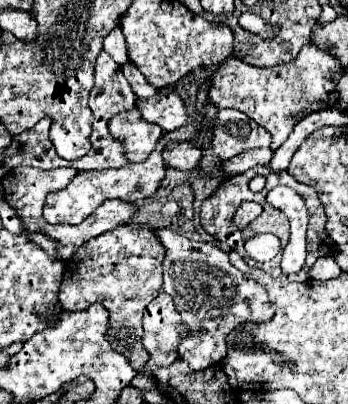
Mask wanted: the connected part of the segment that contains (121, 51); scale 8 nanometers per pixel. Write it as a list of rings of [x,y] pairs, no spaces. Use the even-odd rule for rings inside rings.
[[[120,25],[104,39],[104,51],[106,51],[118,65],[126,65],[126,63],[128,63],[126,41],[124,41],[124,35],[122,35],[122,31],[120,31]]]

